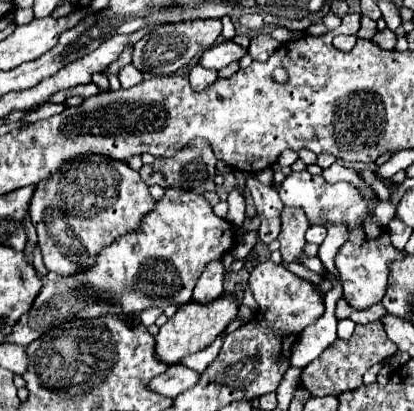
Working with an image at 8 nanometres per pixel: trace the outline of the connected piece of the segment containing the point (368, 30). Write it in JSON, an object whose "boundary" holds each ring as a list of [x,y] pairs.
{"boundary":[[[361,17],[361,29],[359,29],[359,37],[363,39],[373,39],[373,35],[377,33],[375,21],[371,21],[369,17]]]}

